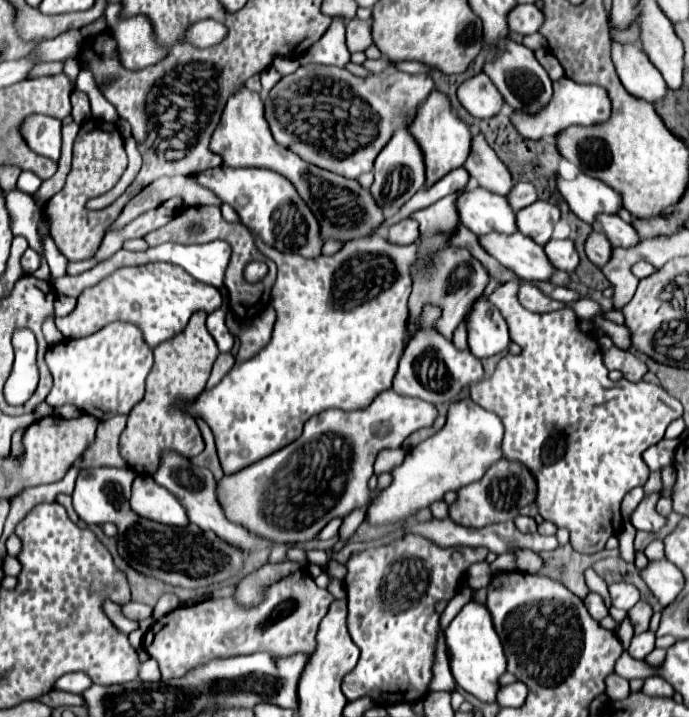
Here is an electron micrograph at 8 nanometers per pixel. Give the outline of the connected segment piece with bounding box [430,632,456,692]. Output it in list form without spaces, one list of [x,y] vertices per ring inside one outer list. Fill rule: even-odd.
[[[440,632],[440,638],[438,638],[438,650],[436,650],[432,670],[434,680],[432,680],[432,684],[430,684],[430,692],[436,692],[436,690],[448,690],[448,692],[450,692],[450,690],[456,688],[450,666],[448,666],[448,654],[446,654],[446,646],[444,646],[442,632]]]

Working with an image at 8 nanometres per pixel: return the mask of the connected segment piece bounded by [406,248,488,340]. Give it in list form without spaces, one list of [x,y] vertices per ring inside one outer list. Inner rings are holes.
[[[448,248],[438,254],[438,266],[430,270],[430,278],[418,278],[418,260],[412,264],[412,294],[408,300],[408,324],[406,324],[406,340],[410,340],[410,334],[418,330],[418,318],[422,316],[422,306],[426,302],[434,302],[434,306],[442,306],[442,318],[438,320],[438,330],[446,334],[446,338],[452,338],[454,330],[470,310],[472,302],[482,294],[482,290],[488,286],[488,274],[484,266],[470,256],[468,250],[462,248]]]

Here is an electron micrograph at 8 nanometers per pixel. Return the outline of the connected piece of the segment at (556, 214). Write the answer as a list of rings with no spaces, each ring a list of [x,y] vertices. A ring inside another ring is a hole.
[[[536,200],[534,204],[516,212],[518,230],[540,246],[544,246],[552,238],[554,224],[558,220],[560,220],[560,210],[554,204],[542,200]]]

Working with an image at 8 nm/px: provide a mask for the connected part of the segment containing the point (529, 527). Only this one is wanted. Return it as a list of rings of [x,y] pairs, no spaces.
[[[516,516],[514,518],[514,524],[518,526],[518,530],[520,532],[536,532],[536,522],[534,522],[534,518],[530,518],[530,516]]]

